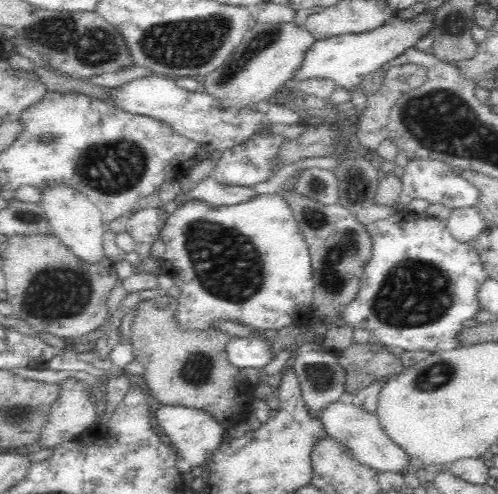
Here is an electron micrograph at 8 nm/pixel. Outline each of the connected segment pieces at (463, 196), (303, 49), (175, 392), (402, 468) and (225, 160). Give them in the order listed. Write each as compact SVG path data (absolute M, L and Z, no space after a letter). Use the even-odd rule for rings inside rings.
M425 156L410 158L403 168L401 194L393 207L398 211L407 210L411 202L418 199L426 199L430 204L440 203L449 209L476 203L479 195L476 187L462 175L456 174L453 169L442 160Z
M256 22L243 42L218 70L204 76L202 89L227 106L250 106L281 92L298 75L317 39L305 24L296 22Z
M158 293L152 298L141 298L132 309L133 357L144 363L146 392L170 406L212 410L220 404L230 404L230 400L236 404L236 392L242 390L244 394L248 390L234 386L240 369L227 359L226 346L231 336L212 325L203 329L185 327L178 319L178 306L176 298Z
M336 402L324 408L320 417L326 423L326 429L330 432L331 438L344 445L351 457L360 464L378 472L394 472L401 475L412 468L413 456L386 433L376 413L364 412L353 404Z
M278 134L258 136L225 150L210 176L228 186L252 186L266 181L274 175L272 153L283 140Z

